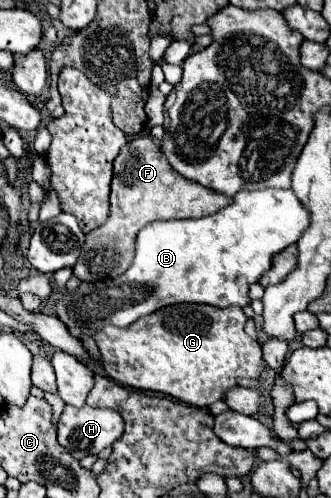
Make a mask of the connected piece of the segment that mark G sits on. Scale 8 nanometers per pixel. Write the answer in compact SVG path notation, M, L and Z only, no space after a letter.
M170 305L164 307L144 319L138 319L126 329L106 325L102 331L94 335L96 345L102 351L102 365L106 375L118 385L140 389L140 391L156 391L162 395L170 395L182 403L192 407L206 409L214 401L220 401L230 387L236 387L236 377L258 379L262 373L262 351L258 341L244 333L246 315L240 307L212 307L212 305Z

